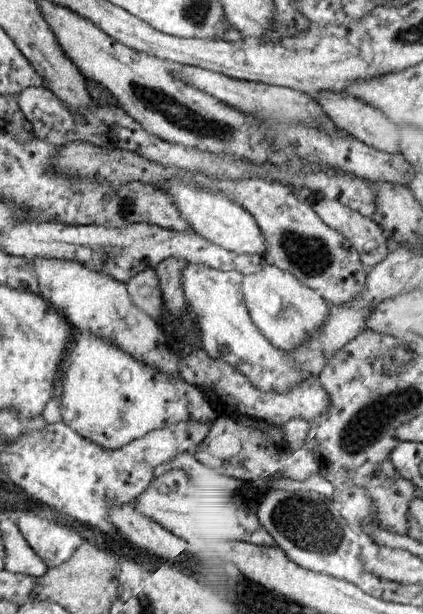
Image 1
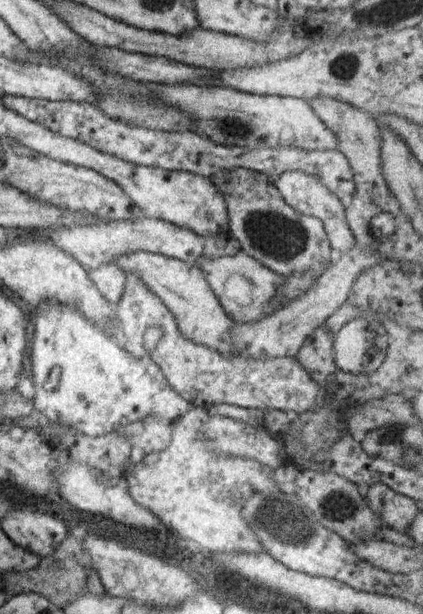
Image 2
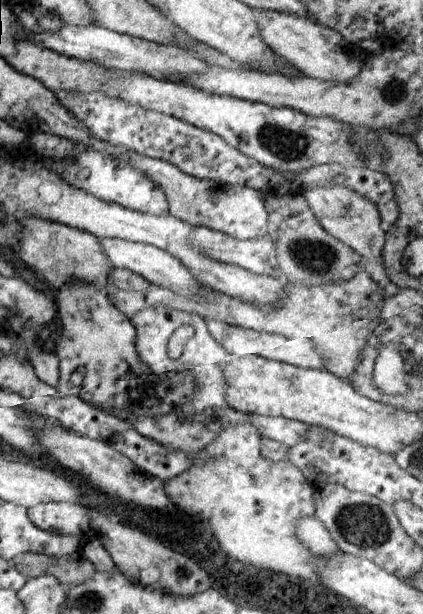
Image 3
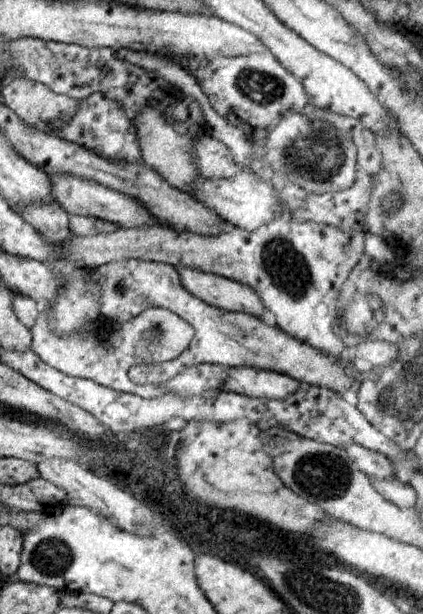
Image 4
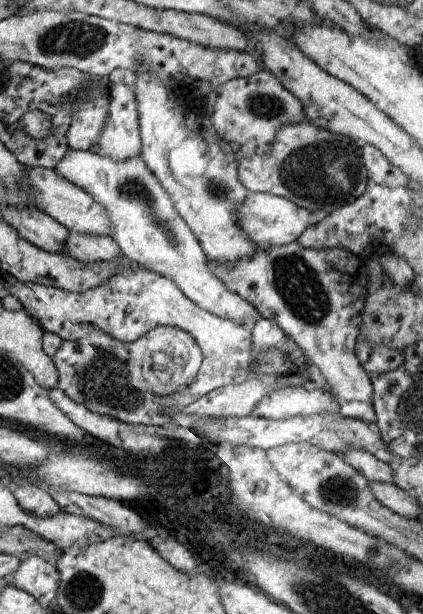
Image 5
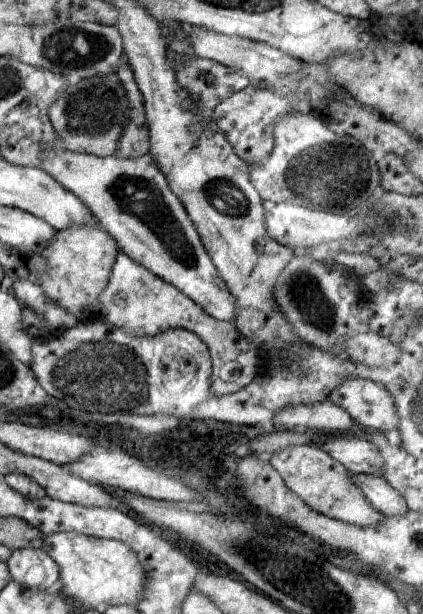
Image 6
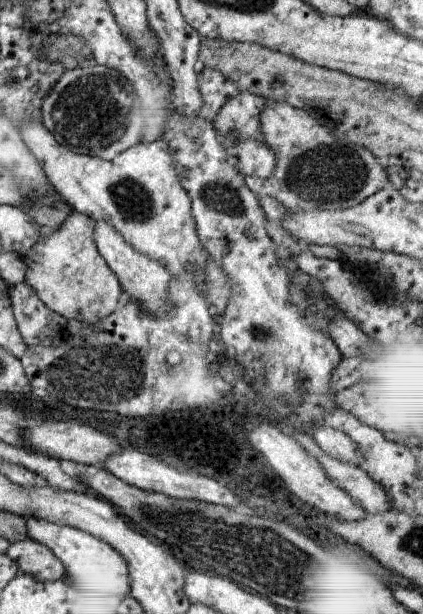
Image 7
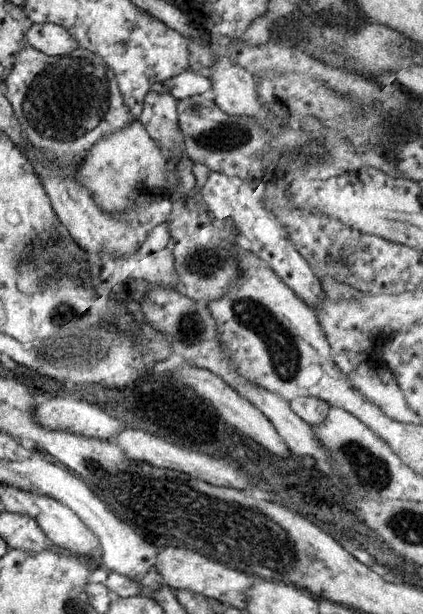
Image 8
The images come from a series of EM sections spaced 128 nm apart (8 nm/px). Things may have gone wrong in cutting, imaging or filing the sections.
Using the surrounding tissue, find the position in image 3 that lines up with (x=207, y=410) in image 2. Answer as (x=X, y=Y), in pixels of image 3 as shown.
(x=242, y=417)

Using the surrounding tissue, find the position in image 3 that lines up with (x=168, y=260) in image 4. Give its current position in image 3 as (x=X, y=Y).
(x=195, y=313)

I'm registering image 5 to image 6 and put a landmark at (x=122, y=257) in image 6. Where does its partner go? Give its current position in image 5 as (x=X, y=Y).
(x=115, y=251)

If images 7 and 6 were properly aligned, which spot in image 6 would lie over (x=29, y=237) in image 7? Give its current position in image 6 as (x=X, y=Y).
(x=29, y=237)

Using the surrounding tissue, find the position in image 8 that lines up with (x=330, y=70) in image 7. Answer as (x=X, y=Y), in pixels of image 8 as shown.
(x=302, y=55)

